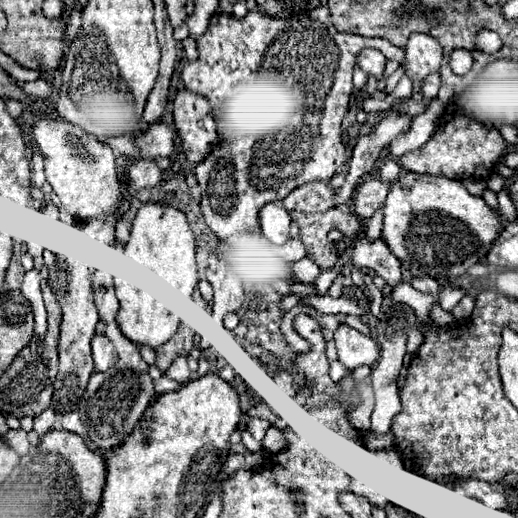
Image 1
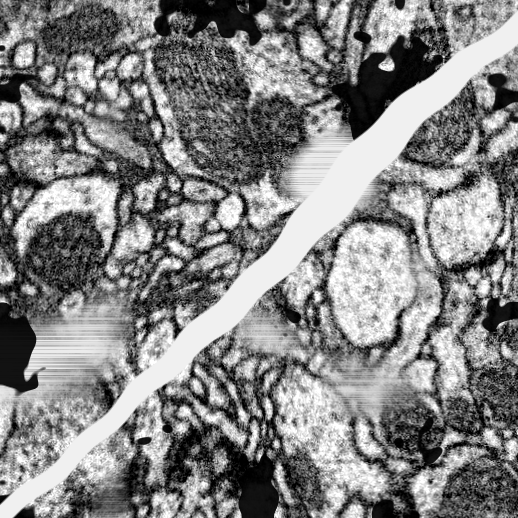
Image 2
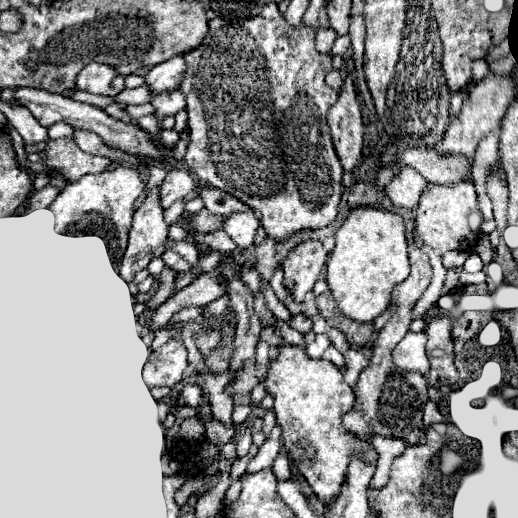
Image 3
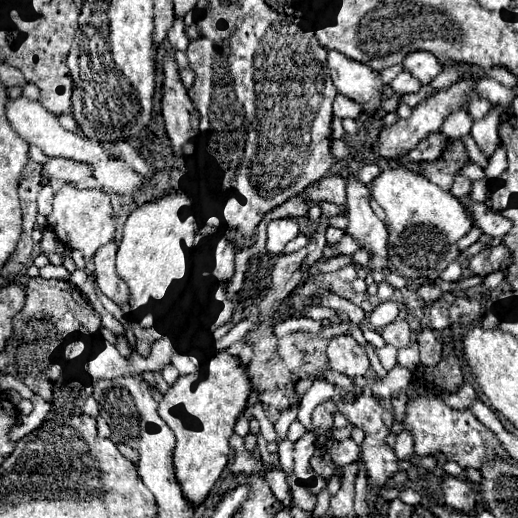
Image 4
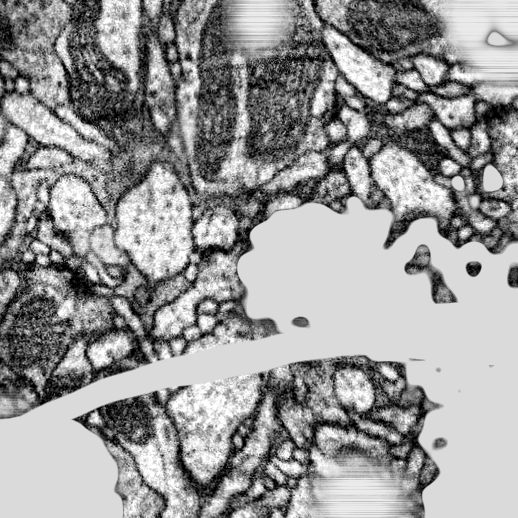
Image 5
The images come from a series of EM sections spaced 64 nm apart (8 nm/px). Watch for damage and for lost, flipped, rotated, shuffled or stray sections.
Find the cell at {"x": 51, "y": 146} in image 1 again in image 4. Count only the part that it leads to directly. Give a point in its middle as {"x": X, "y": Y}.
{"x": 81, "y": 220}

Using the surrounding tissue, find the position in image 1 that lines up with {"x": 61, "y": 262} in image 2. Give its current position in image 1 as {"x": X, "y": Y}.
{"x": 440, "y": 249}

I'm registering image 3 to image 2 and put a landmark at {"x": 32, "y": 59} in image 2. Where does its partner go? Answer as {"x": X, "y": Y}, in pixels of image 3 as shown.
{"x": 40, "y": 68}

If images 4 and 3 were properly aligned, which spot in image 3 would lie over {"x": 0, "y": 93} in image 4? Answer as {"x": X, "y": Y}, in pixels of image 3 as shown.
{"x": 509, "y": 74}

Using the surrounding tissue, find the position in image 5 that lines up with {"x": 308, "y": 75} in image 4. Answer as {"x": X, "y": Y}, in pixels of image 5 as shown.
{"x": 307, "y": 50}

